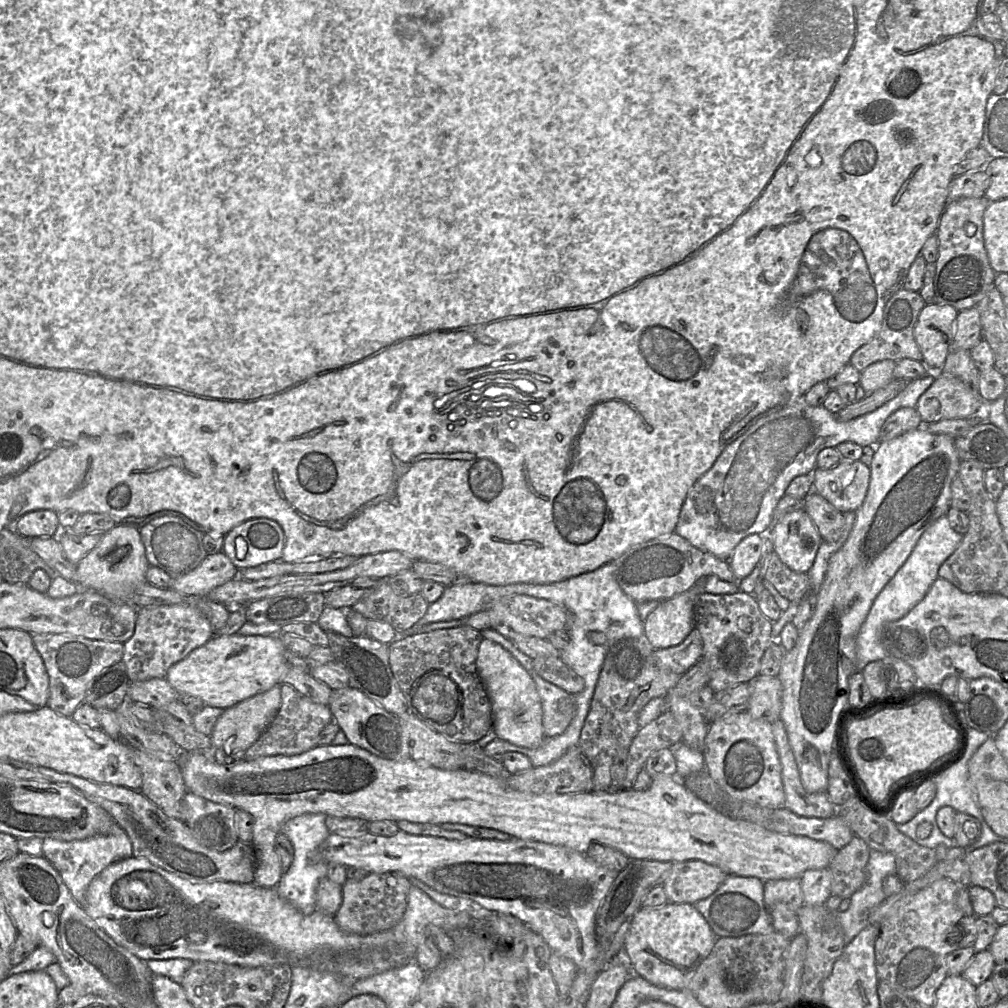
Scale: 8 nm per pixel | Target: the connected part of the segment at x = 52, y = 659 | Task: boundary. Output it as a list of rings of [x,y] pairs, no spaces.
[[[33,634],[32,640],[49,676],[47,705],[65,717],[72,717],[76,708],[84,702],[91,681],[104,669],[121,661],[124,654],[124,643],[92,640],[83,636]]]

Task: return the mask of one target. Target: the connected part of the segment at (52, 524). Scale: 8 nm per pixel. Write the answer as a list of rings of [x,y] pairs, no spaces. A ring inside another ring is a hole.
[[[35,510],[16,522],[14,531],[27,538],[57,537],[60,533],[58,514],[51,510]]]

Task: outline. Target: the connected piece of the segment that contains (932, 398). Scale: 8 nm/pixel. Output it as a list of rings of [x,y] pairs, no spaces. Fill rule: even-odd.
[[[936,373],[932,385],[920,396],[916,410],[928,425],[947,419],[985,420],[985,402],[960,379]]]

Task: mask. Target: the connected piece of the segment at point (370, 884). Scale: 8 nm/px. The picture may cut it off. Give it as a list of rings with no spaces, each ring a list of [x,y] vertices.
[[[397,872],[369,873],[360,881],[346,879],[335,921],[342,931],[353,935],[366,936],[390,930],[405,913],[410,886],[409,877]]]

